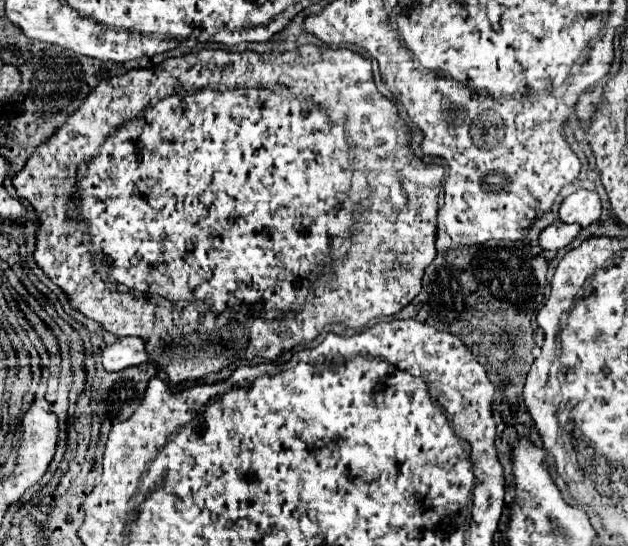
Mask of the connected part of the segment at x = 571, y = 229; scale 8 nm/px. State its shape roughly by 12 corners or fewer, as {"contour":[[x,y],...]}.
{"contour":[[553,222],[539,236],[543,250],[561,250],[579,234],[579,224]]}

